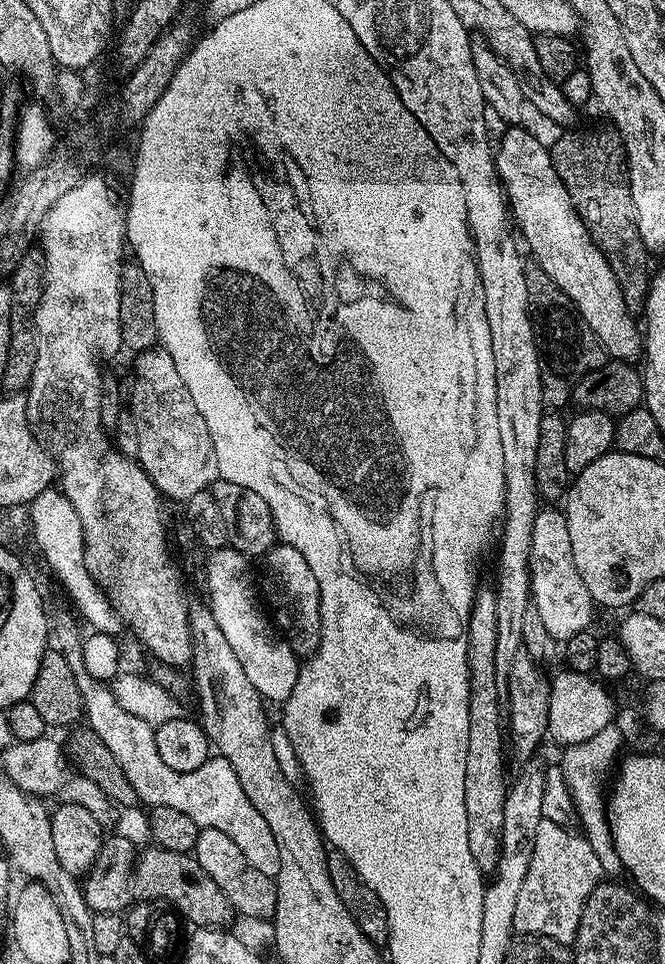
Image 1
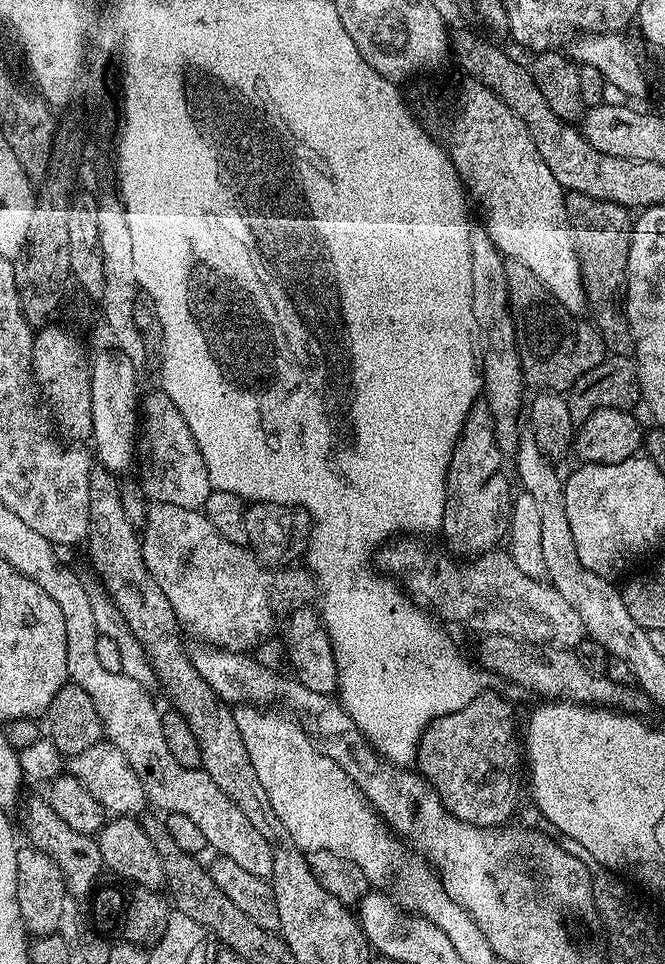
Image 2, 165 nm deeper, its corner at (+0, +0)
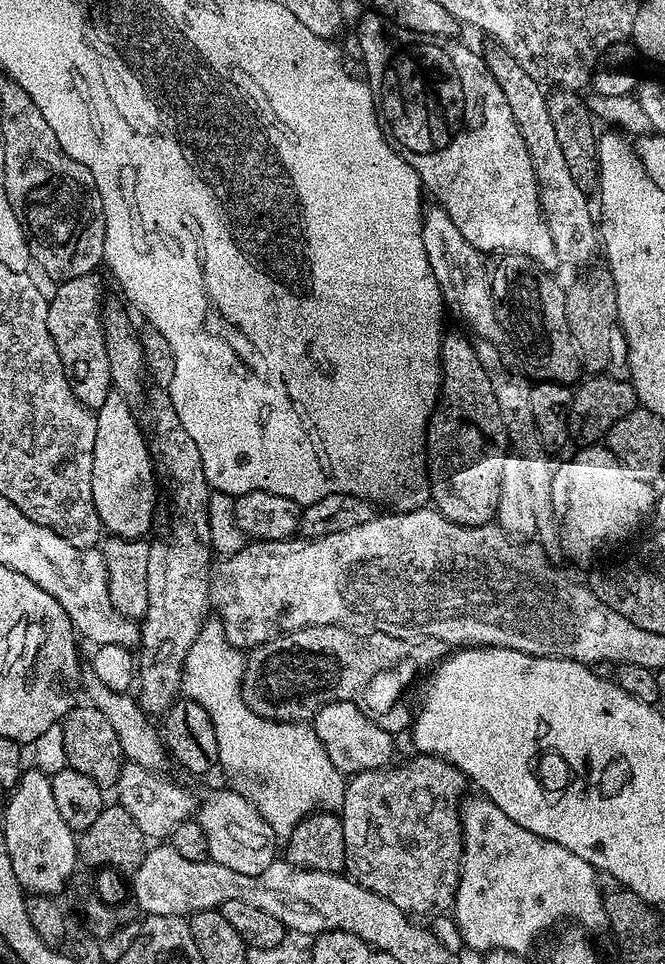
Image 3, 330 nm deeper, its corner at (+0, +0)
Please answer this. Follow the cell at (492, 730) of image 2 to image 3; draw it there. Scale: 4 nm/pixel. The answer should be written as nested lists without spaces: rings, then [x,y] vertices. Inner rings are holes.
[[[416,754],[409,764],[394,767],[367,769],[345,783],[342,805],[342,830],[346,838],[344,872],[368,890],[374,890],[374,894],[382,894],[382,898],[394,902],[398,910],[421,918],[439,908],[451,909],[456,901],[460,863],[464,857],[458,805],[465,795],[466,780],[453,764],[427,754]]]

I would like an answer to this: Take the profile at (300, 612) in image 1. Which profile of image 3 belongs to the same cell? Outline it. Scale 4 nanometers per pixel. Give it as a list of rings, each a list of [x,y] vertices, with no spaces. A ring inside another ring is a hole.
[[[333,700],[316,712],[312,725],[331,762],[345,776],[353,776],[367,769],[387,767],[393,761],[393,733],[382,730],[353,703]]]

